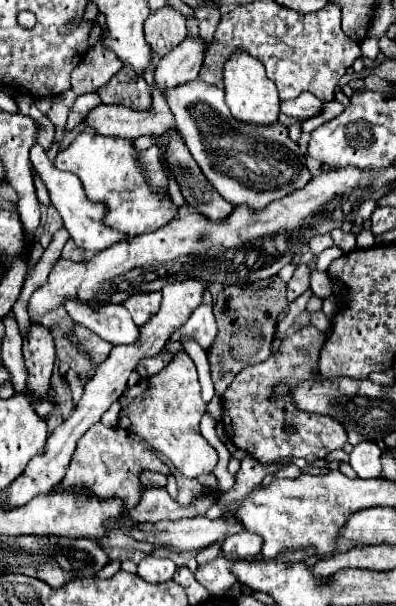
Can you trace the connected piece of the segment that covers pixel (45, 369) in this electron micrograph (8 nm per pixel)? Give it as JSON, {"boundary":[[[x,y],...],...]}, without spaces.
{"boundary":[[[31,325],[27,339],[23,341],[23,357],[27,367],[27,399],[39,417],[47,417],[53,411],[49,399],[49,379],[55,361],[55,343],[51,333],[41,325]]]}

